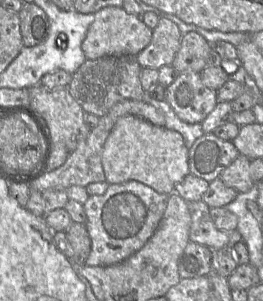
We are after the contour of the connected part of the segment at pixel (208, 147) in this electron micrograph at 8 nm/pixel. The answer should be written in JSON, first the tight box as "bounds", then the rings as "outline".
{"bounds":[188,133,241,182],"outline":[[[204,133],[188,150],[190,174],[208,182],[220,177],[223,170],[241,155],[232,141],[222,140],[212,133]]]}

